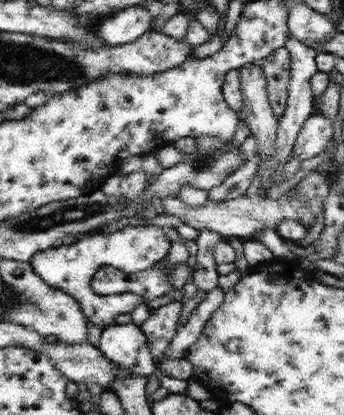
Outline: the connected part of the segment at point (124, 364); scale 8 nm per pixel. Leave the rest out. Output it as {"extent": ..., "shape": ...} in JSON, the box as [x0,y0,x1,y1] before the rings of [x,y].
{"extent":[98,323,157,376],"shape":[[[138,323],[105,326],[98,348],[118,368],[136,376],[157,373],[146,335]]]}

